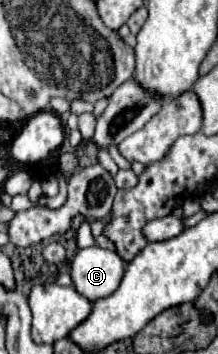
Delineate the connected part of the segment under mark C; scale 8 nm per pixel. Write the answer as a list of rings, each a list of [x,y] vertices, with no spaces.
[[[92,245],[78,251],[70,263],[70,275],[76,291],[86,299],[96,301],[118,289],[124,275],[124,261],[116,251]]]

